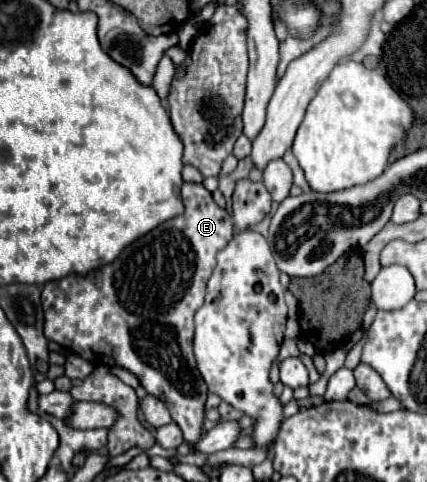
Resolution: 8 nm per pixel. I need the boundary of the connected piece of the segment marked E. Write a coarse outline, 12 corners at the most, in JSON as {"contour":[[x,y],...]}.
{"contour":[[228,212],[182,216],[88,276],[44,284],[44,336],[136,374],[192,448],[192,354]]}

